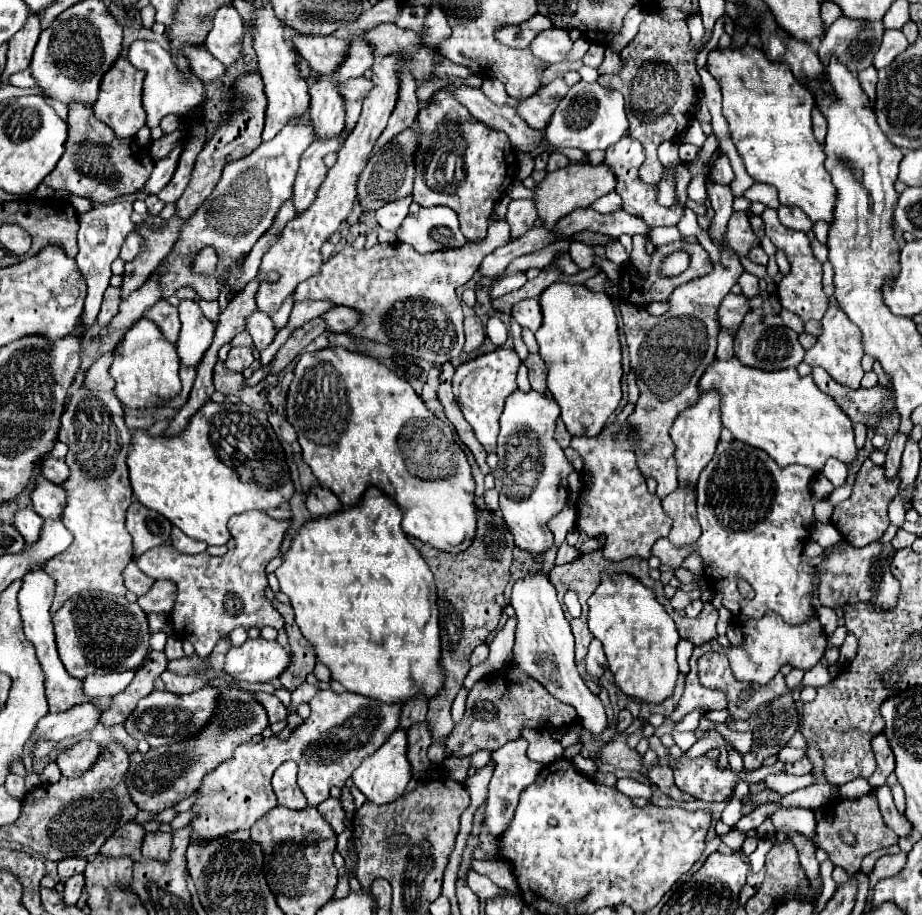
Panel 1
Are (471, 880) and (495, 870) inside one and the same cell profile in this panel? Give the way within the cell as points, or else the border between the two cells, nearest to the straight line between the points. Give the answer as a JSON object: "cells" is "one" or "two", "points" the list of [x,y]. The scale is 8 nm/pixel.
{"cells":"two","points":[[471,868],[479,874],[487,876],[502,891]]}

